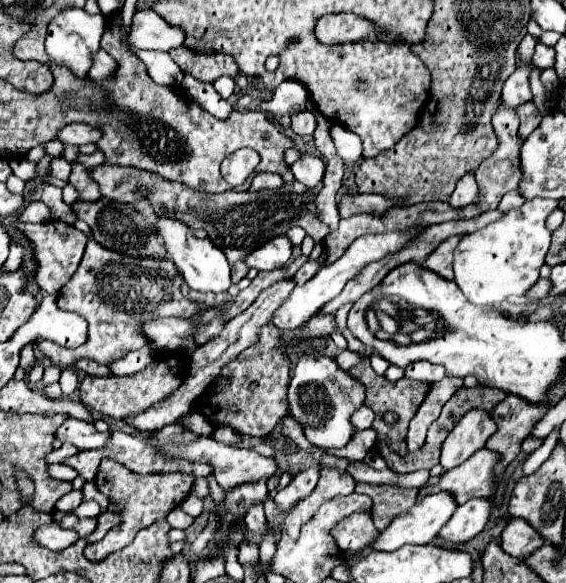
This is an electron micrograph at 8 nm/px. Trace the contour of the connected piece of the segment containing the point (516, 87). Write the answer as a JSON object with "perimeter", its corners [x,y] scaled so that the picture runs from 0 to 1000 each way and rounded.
{"perimeter":[[[938,108],[920,111],[889,146],[889,173],[903,184],[917,184],[931,173],[942,173],[938,153],[935,153],[935,122],[938,122]]]}

